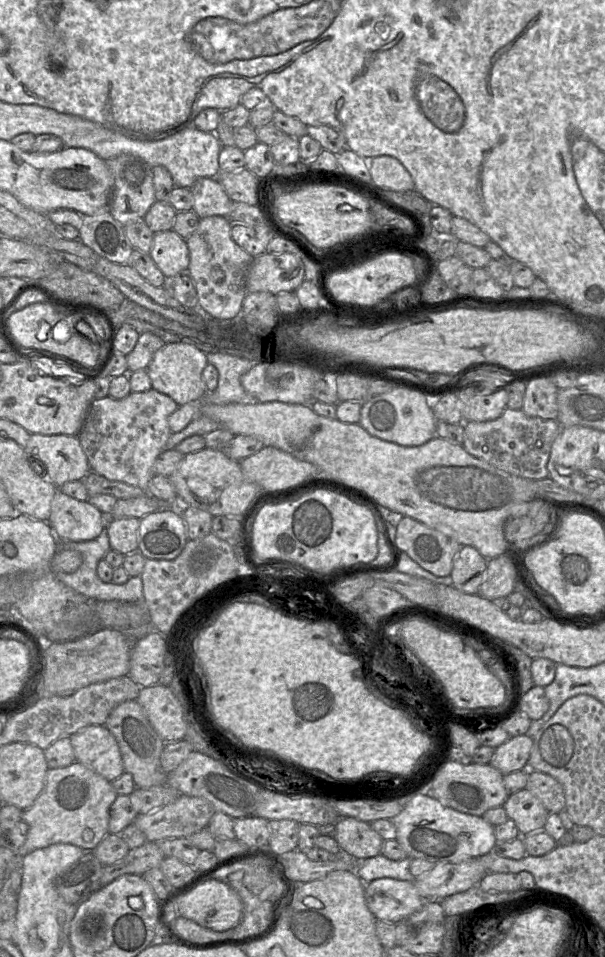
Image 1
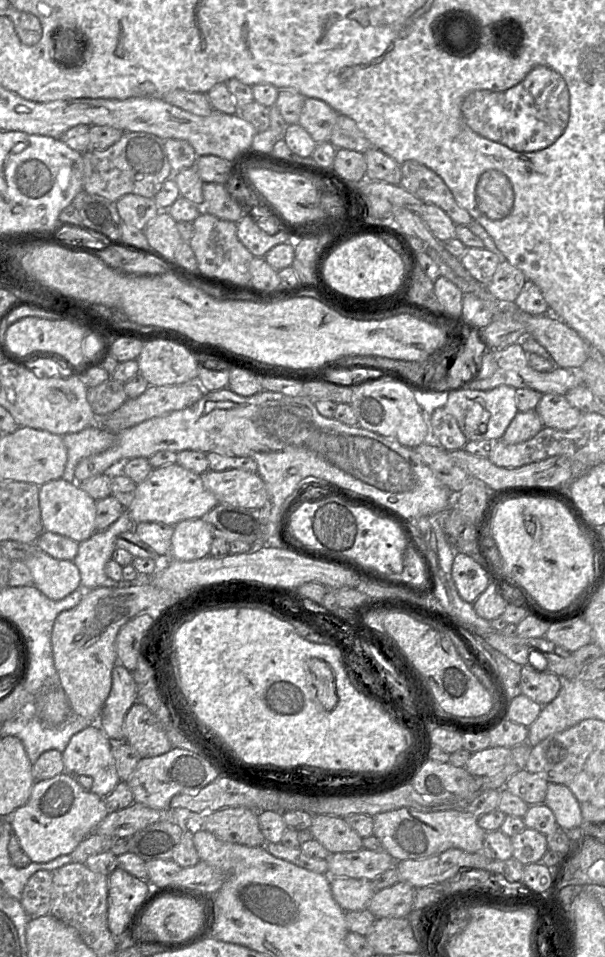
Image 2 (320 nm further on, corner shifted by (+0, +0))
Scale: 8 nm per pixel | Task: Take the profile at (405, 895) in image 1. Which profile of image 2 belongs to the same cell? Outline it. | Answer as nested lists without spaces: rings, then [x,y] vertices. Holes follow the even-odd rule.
[[[331,877],[331,892],[337,904],[346,911],[361,911],[375,894],[367,879]]]

